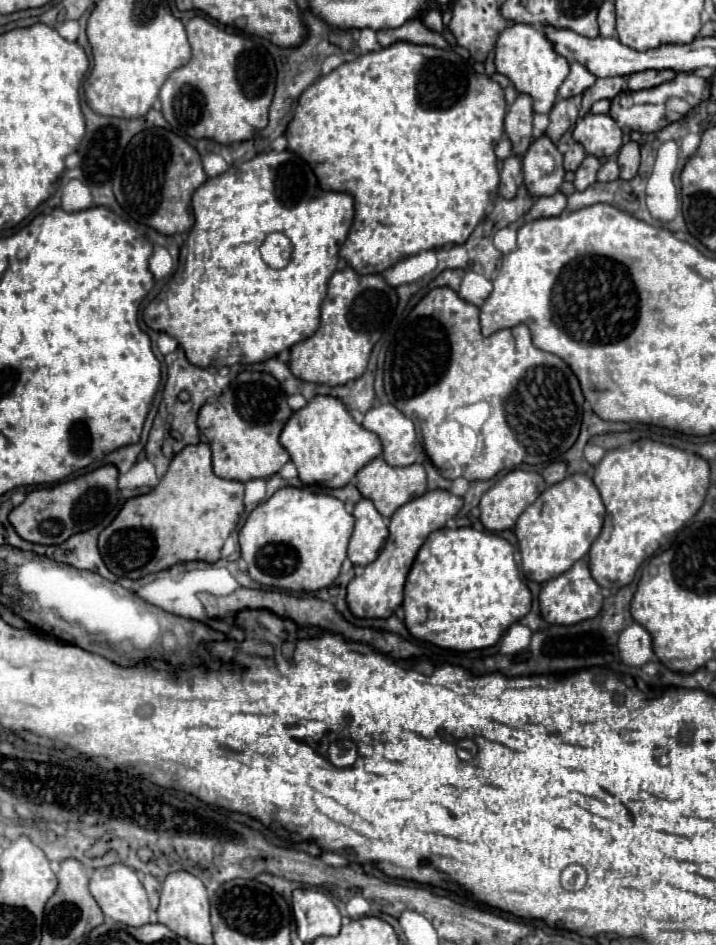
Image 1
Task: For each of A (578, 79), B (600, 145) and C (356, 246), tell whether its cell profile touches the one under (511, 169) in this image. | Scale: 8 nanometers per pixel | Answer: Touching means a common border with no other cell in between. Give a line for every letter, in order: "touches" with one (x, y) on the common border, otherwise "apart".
A: apart
B: apart
C: touches (499, 181)

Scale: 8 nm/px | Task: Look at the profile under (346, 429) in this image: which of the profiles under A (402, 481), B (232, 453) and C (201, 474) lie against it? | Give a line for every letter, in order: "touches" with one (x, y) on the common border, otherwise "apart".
A: touches (365, 465)
B: touches (280, 439)
C: apart

